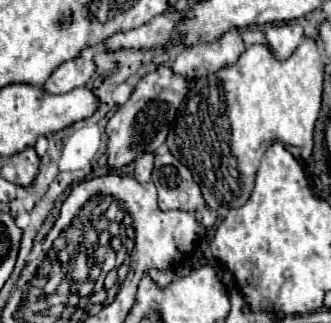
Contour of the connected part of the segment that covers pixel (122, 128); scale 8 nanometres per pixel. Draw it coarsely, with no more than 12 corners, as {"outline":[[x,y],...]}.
{"outline":[[158,66],[108,120],[108,164],[166,140],[190,82]]}

